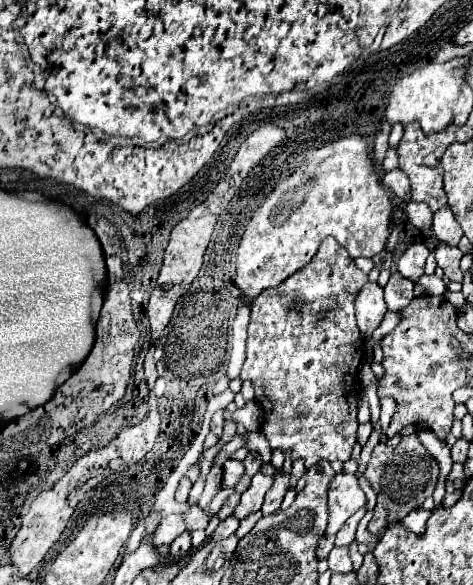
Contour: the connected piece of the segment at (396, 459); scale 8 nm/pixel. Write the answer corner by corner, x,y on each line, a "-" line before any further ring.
416,433
406,435
398,447
390,447
386,443
378,443
372,451
368,469
366,469
366,479
370,487
376,491
378,501
374,507
374,517
368,525
368,531
378,535
380,529
386,529
394,521
404,519
410,511
422,507
424,499
432,495
438,479
438,463
434,457
422,447
420,439

